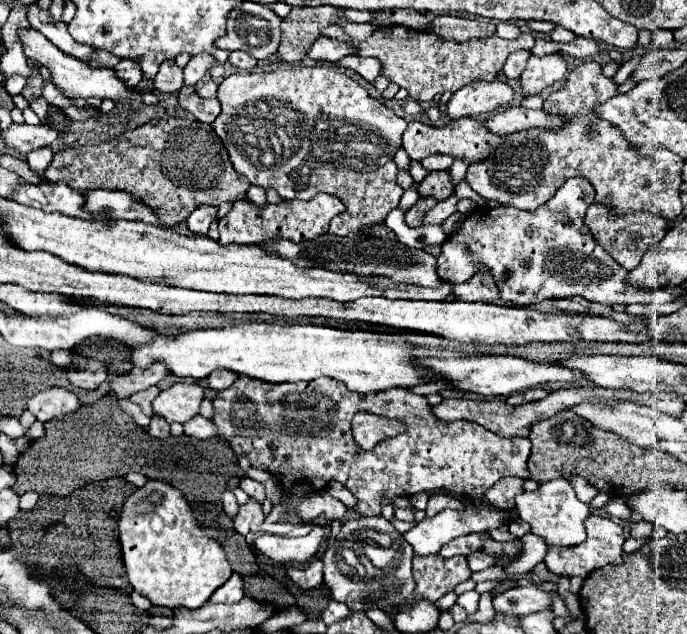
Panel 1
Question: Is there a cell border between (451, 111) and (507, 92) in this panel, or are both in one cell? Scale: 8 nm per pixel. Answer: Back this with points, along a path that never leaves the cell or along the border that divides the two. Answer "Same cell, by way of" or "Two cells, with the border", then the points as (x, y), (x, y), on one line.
Same cell, by way of (460, 111), (474, 105), (482, 96)

